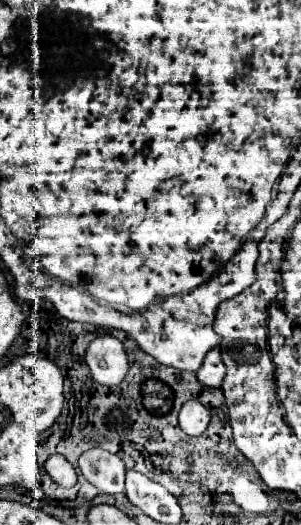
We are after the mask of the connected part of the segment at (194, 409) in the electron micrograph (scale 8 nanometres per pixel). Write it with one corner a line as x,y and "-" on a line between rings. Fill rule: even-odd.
188,401
180,409
180,427
188,435
202,435
210,425
210,409
198,401

